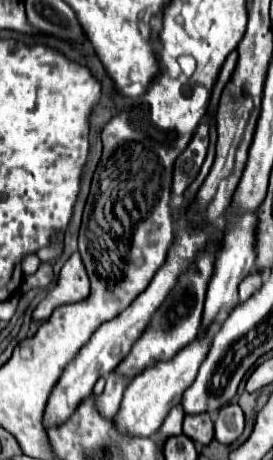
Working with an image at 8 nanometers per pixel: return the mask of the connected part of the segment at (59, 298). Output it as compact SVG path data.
M73 254L67 260L67 264L61 268L57 284L53 286L53 290L49 290L47 298L41 300L41 304L35 308L33 316L37 320L47 320L57 306L75 304L75 302L85 300L87 296L89 296L87 272L85 272L85 266L83 266L79 254Z

